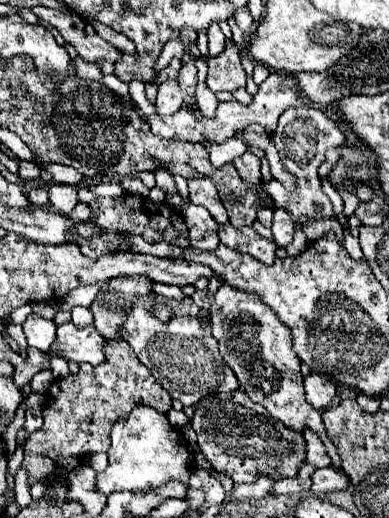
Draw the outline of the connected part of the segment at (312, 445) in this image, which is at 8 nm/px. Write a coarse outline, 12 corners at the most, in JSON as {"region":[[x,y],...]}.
{"region":[[303,431],[307,441],[307,463],[321,469],[331,465],[323,443]]}

